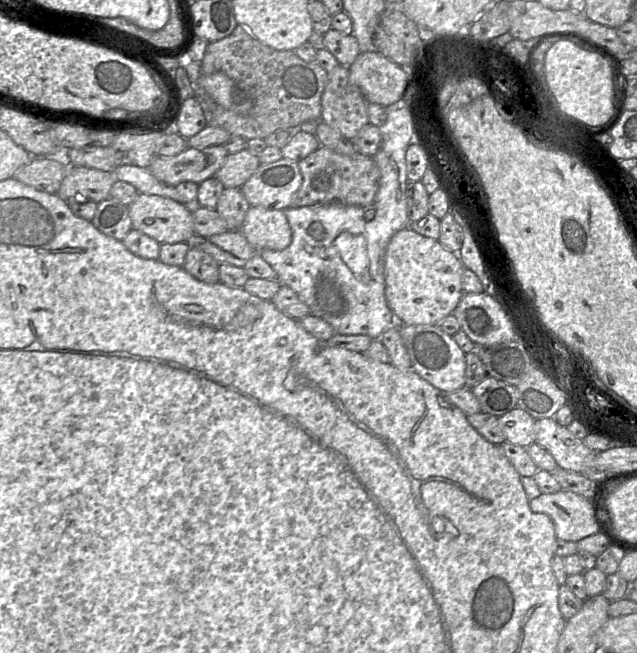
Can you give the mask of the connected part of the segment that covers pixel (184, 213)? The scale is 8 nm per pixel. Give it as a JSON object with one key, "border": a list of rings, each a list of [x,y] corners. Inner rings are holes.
{"border":[[[138,194],[129,205],[132,229],[159,244],[186,243],[194,235],[191,208],[170,198]]]}

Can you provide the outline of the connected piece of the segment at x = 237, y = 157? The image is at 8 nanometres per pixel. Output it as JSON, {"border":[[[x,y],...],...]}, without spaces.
{"border":[[[247,149],[234,154],[228,154],[222,166],[215,173],[224,188],[241,188],[259,167],[257,155]]]}

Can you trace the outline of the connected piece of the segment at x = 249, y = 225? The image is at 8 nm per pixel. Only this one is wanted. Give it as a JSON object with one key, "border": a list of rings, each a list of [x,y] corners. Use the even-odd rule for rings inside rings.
{"border":[[[250,206],[240,231],[256,251],[281,251],[292,241],[292,231],[283,210]]]}

